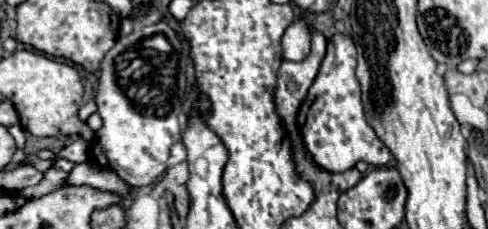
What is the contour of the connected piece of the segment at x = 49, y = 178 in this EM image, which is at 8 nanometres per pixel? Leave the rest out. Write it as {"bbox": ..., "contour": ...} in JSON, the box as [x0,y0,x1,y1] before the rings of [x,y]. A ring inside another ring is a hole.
{"bbox":[16,168,68,206],"contour":[[[50,168],[46,174],[44,174],[44,180],[32,188],[24,188],[20,192],[16,192],[16,202],[18,206],[24,204],[24,200],[28,198],[42,198],[50,192],[56,192],[60,188],[66,186],[66,178],[68,178],[68,172],[60,170],[60,168]]]}

